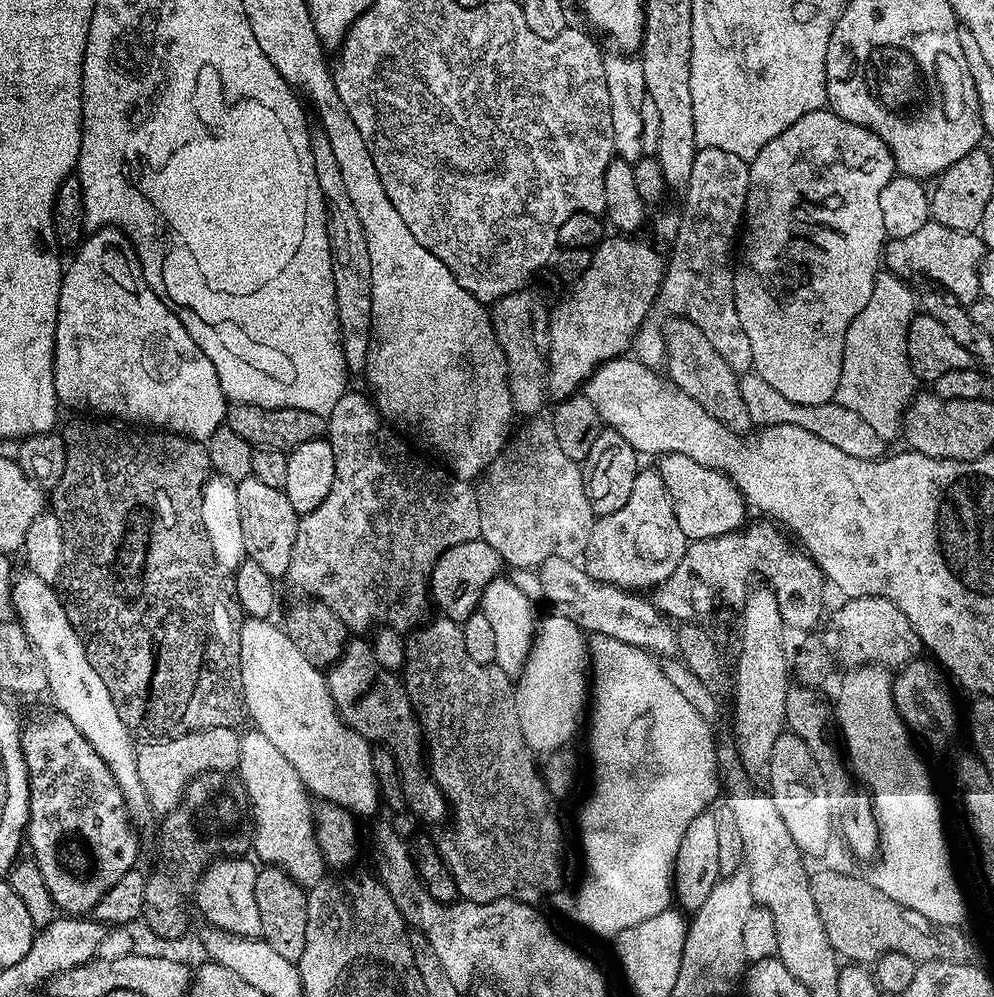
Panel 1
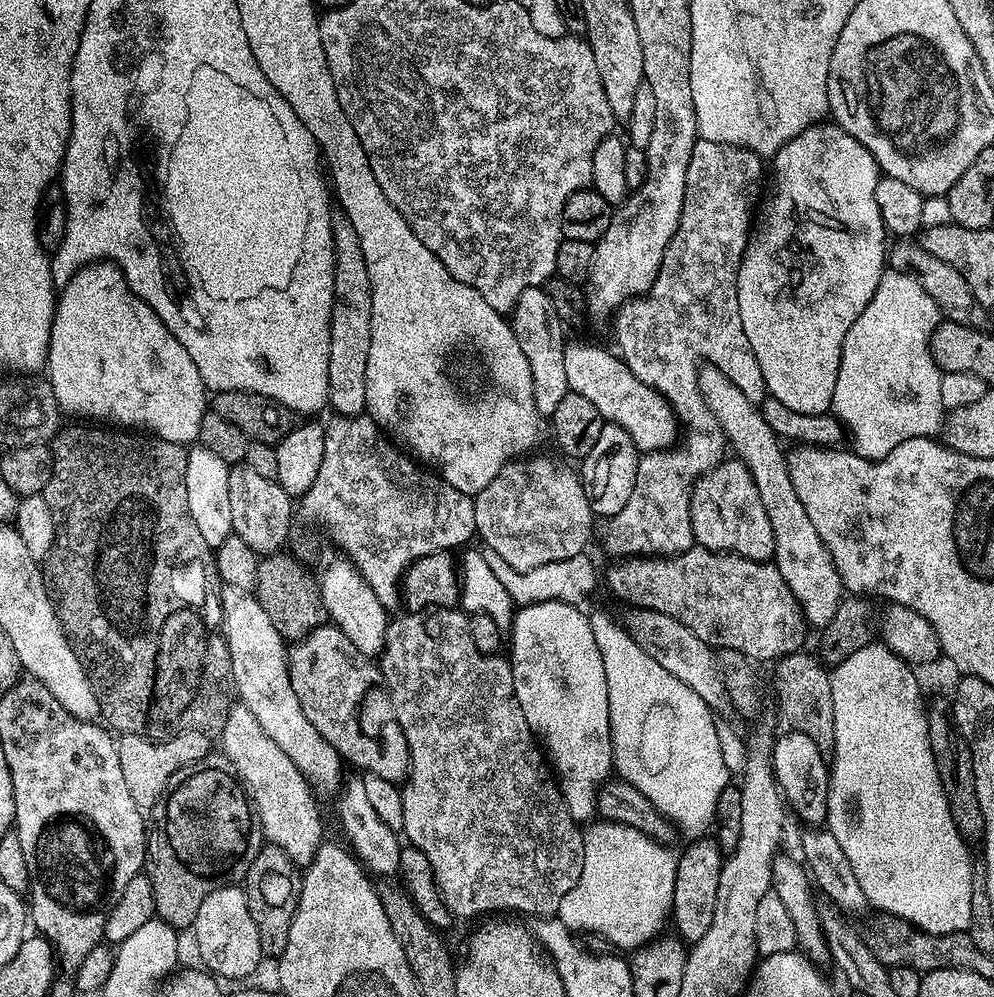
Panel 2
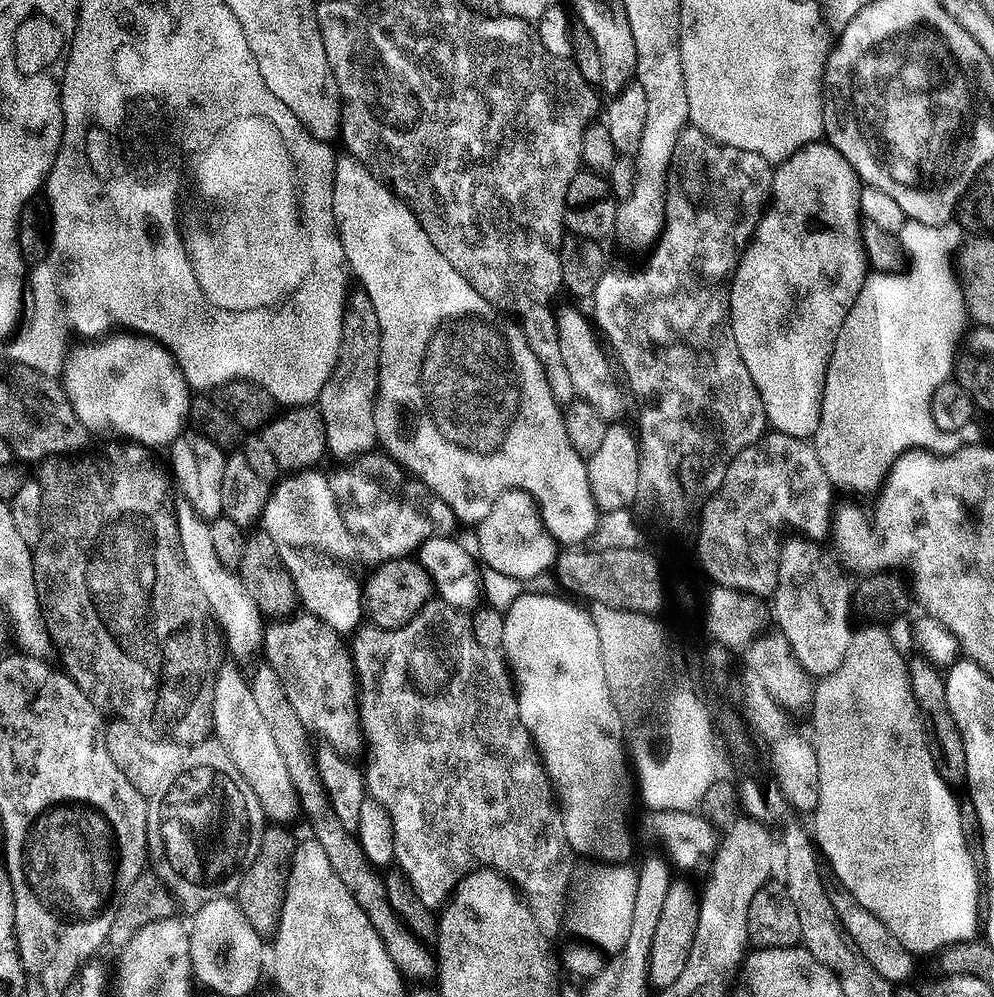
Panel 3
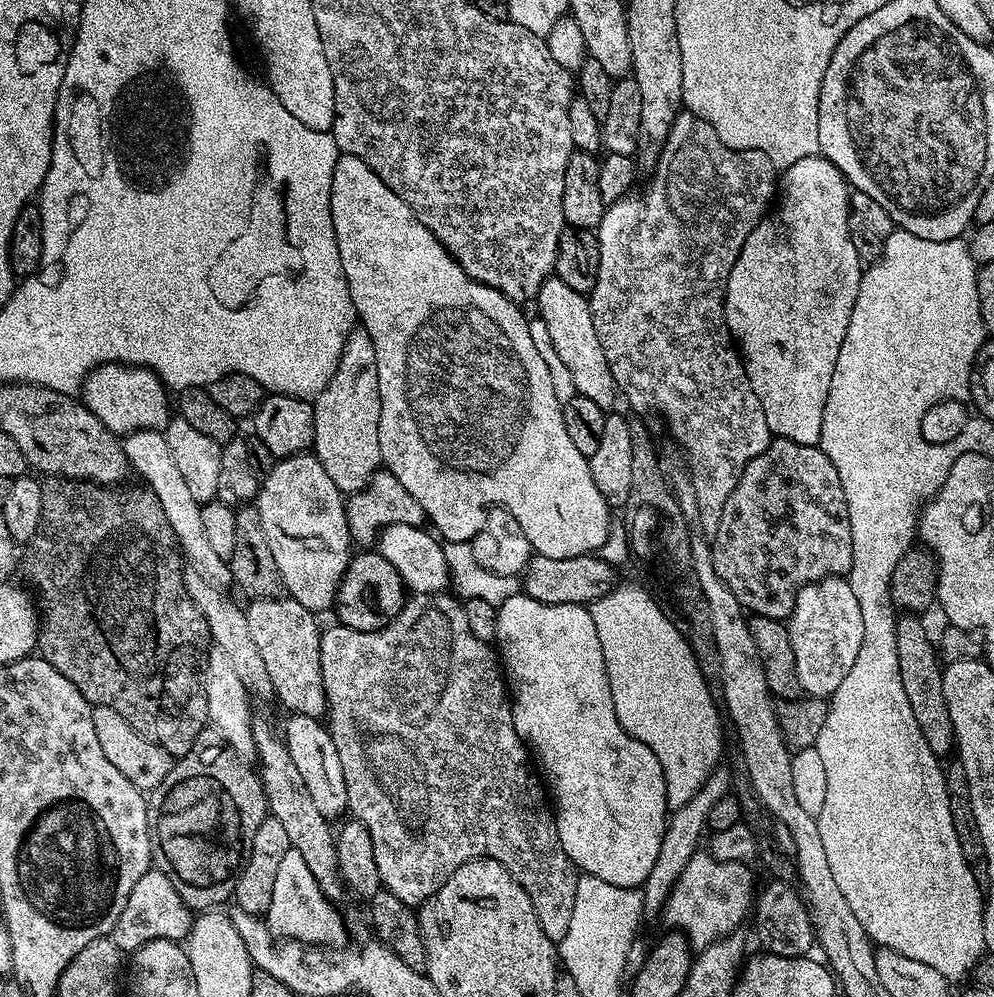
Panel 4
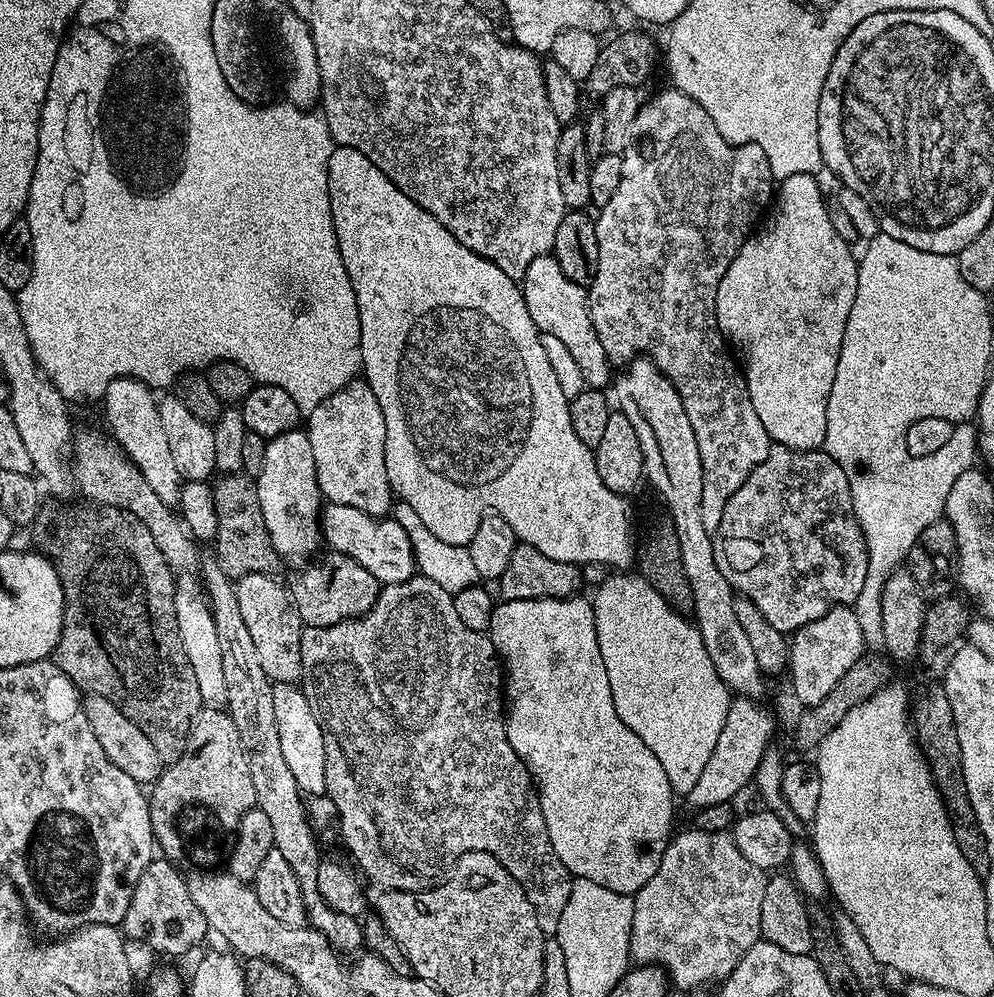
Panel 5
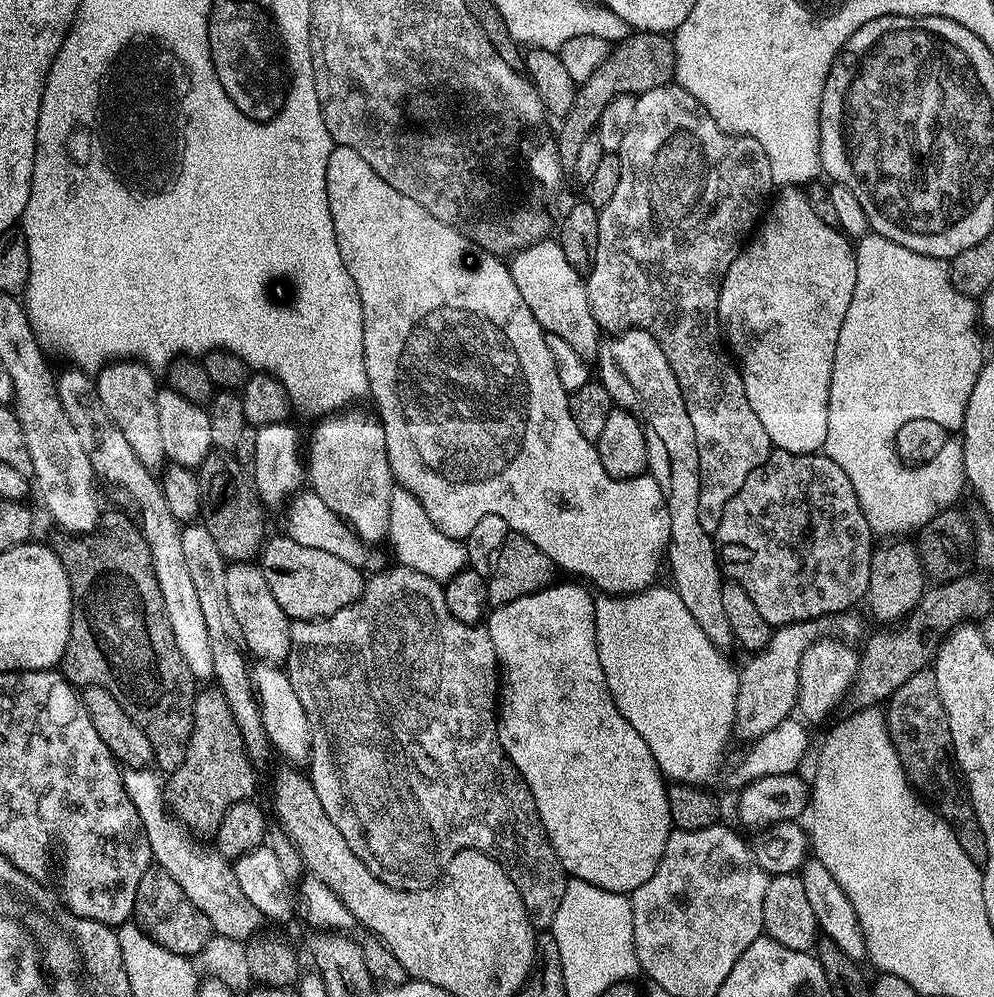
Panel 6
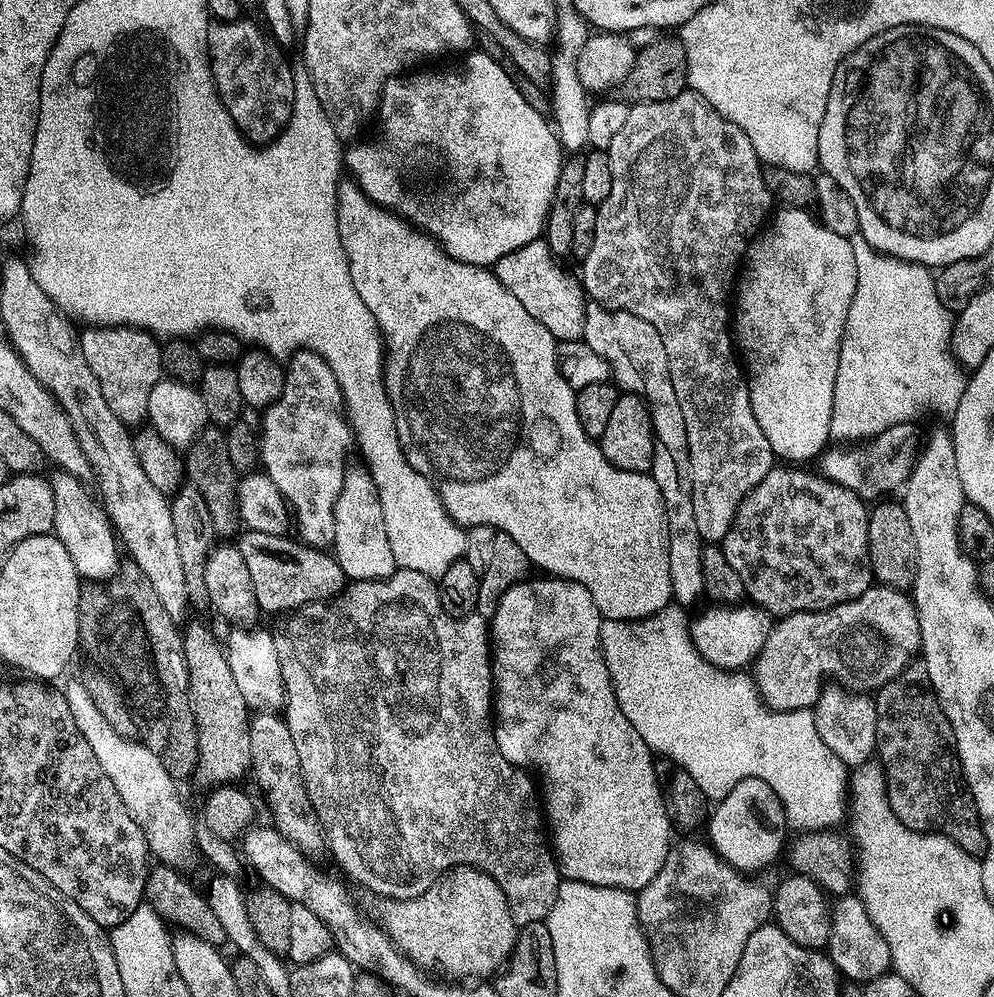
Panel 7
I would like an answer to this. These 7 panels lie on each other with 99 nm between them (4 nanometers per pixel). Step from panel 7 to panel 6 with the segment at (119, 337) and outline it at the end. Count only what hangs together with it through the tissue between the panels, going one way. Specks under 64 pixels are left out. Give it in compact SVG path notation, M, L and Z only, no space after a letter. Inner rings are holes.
M116 358L99 369L94 379L98 398L102 398L102 406L106 406L106 414L110 414L114 426L122 430L126 442L130 442L130 450L138 454L138 462L147 468L160 470L165 467L166 457L158 423L156 376L153 369L136 358Z

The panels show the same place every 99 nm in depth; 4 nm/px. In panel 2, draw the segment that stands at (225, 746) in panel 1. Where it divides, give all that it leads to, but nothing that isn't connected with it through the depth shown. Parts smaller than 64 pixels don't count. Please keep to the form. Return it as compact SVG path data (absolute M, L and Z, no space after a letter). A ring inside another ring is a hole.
M177 732L167 740L148 740L145 736L121 735L116 740L118 766L122 766L122 775L126 778L130 798L134 798L141 810L150 810L160 803L160 796L164 789L169 787L173 777L181 770L200 762L195 760L200 760L207 754L208 740L210 736L207 732Z

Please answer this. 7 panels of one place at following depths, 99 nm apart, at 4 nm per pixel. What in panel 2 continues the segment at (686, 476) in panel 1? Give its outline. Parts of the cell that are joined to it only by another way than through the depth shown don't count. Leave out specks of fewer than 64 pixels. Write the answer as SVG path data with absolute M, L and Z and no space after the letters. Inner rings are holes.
M725 459L703 476L697 476L691 489L692 539L699 547L708 548L712 552L731 552L733 556L741 556L747 560L768 562L773 559L774 532L770 530L770 518L766 518L766 510L762 507L762 498L758 498L758 486L754 486L750 470L740 460Z

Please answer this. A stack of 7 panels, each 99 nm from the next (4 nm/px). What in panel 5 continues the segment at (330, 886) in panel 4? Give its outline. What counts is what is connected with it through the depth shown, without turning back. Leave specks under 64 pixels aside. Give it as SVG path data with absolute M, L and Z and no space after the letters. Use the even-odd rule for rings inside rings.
M204 554L200 557L198 569L203 591L206 593L208 608L214 618L214 631L218 633L218 642L222 648L222 676L226 678L226 711L234 726L238 726L238 738L246 754L246 767L250 769L250 779L254 781L256 807L270 818L270 827L274 829L274 846L282 858L296 870L300 883L300 892L304 895L306 920L313 928L320 929L333 948L341 953L359 953L364 948L364 930L361 921L334 910L322 898L318 890L318 870L322 863L320 848L316 845L316 836L312 833L312 824L308 821L306 803L298 782L294 782L294 773L289 769L282 755L282 745L278 739L278 726L274 719L273 681L268 679L262 662L258 662L258 649L246 630L246 621L238 610L235 583L224 573L215 555Z

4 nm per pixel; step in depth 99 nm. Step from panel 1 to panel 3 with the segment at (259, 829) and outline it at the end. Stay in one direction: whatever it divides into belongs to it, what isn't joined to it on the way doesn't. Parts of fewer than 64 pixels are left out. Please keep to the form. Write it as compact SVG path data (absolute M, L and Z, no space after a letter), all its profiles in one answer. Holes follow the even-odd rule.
M231 663L220 665L220 672L216 675L214 684L212 727L215 739L220 739L220 744L224 747L221 748L223 755L227 756L230 762L234 762L238 774L242 774L250 790L258 794L258 802L265 817L280 826L291 825L291 820L301 815L300 798L290 782L286 762L282 759L282 753L278 751L278 745L274 743L270 726L266 726L266 721L254 702L251 683L246 676L244 680L243 674L235 668L237 665Z

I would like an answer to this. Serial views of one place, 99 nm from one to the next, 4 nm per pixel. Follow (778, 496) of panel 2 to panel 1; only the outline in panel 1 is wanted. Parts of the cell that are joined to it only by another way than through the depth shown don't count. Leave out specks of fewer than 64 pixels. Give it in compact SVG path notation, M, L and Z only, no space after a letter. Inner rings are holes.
M672 318L669 321L662 328L668 379L686 390L686 394L690 394L690 398L694 398L702 410L710 410L718 422L735 432L747 433L753 427L753 422L746 410L746 402L742 402L738 374L726 362L726 358L722 358L722 354L710 346L710 338L706 338L706 334L702 334L694 322L683 318Z

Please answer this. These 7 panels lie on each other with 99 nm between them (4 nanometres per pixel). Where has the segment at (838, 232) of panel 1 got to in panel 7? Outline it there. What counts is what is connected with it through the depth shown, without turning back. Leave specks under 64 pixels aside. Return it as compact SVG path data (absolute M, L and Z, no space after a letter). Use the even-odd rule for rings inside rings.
M784 206L779 210L781 212L777 211L767 221L762 235L753 239L748 246L748 251L744 253L742 267L738 272L738 283L734 288L734 315L730 320L730 331L734 337L735 347L742 357L743 367L746 369L748 393L754 418L758 418L758 426L762 426L766 434L766 442L770 442L773 457L780 459L781 456L784 459L781 461L784 462L808 462L804 460L815 461L830 444L830 414L834 406L834 382L838 378L838 358L842 346L842 334L846 326L846 314L850 310L850 302L856 293L856 263L852 240L849 237L833 236L832 231L825 224L820 223L819 219L808 220L809 213L803 208Z

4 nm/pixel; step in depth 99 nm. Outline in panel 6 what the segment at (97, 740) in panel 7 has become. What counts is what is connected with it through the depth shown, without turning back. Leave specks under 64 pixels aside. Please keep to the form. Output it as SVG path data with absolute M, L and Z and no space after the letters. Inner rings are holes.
M129 767L123 775L124 789L130 802L134 802L134 810L138 810L138 818L150 842L153 861L166 870L166 874L182 886L186 898L190 898L190 902L194 902L194 906L210 918L215 935L243 942L256 935L262 926L260 911L248 901L246 894L242 894L242 886L238 886L232 864L211 843L203 844L204 840L170 811L165 785L159 780L161 777L151 767Z

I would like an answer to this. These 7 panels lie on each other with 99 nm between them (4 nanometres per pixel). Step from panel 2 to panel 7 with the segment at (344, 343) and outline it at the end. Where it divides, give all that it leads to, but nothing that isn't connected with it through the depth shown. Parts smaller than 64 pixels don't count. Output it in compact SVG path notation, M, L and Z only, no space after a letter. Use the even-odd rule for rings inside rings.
M367 467L352 468L344 476L344 481L338 484L338 491L334 496L332 506L332 538L336 544L334 555L342 566L345 577L349 581L384 580L391 572L396 571L396 559L390 550L390 538L386 538L386 522L382 518L382 502L378 498L378 490L374 486L374 478Z

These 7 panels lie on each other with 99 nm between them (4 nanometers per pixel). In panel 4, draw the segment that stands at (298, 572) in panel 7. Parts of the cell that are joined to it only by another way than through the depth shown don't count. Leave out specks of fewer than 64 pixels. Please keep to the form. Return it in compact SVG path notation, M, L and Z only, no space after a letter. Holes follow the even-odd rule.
M360 550L348 562L348 569L340 579L336 590L334 613L341 625L359 632L373 632L385 628L404 608L406 587L400 575L376 550Z

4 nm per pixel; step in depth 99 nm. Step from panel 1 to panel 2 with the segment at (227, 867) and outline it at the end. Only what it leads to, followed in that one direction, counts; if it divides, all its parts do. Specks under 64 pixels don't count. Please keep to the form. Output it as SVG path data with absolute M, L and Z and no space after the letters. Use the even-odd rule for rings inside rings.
M228 885L210 892L202 900L193 930L199 943L201 963L223 979L248 976L263 959L258 928L250 917L245 892L239 885Z

